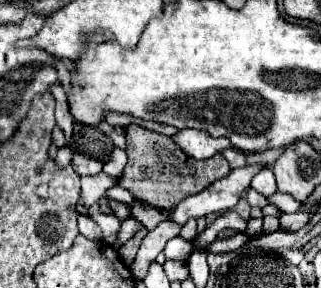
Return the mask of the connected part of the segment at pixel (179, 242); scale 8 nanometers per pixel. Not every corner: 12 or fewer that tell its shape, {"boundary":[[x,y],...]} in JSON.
{"boundary":[[180,236],[163,250],[167,259],[184,260],[194,245]]}

